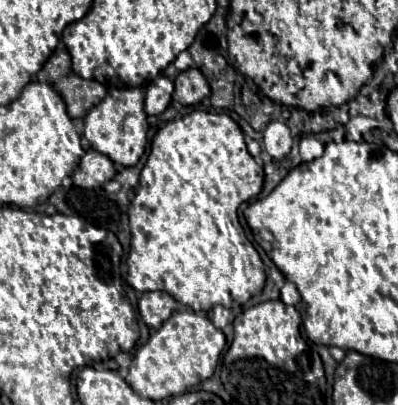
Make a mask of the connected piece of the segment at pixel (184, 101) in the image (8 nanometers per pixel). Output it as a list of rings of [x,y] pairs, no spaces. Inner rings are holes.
[[[199,69],[181,71],[174,80],[173,100],[181,105],[197,105],[211,95],[209,83]]]

